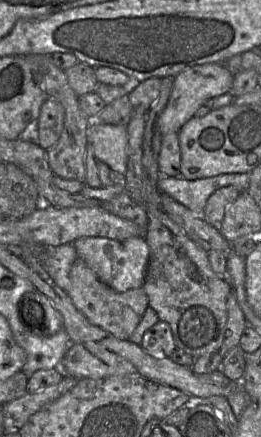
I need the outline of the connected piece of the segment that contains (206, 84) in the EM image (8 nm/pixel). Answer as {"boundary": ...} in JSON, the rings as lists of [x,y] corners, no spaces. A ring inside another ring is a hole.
{"boundary":[[[211,63],[191,67],[174,78],[171,94],[166,107],[158,119],[158,128],[162,136],[178,132],[184,124],[194,117],[196,111],[209,99],[228,94],[234,75],[223,63]]]}

